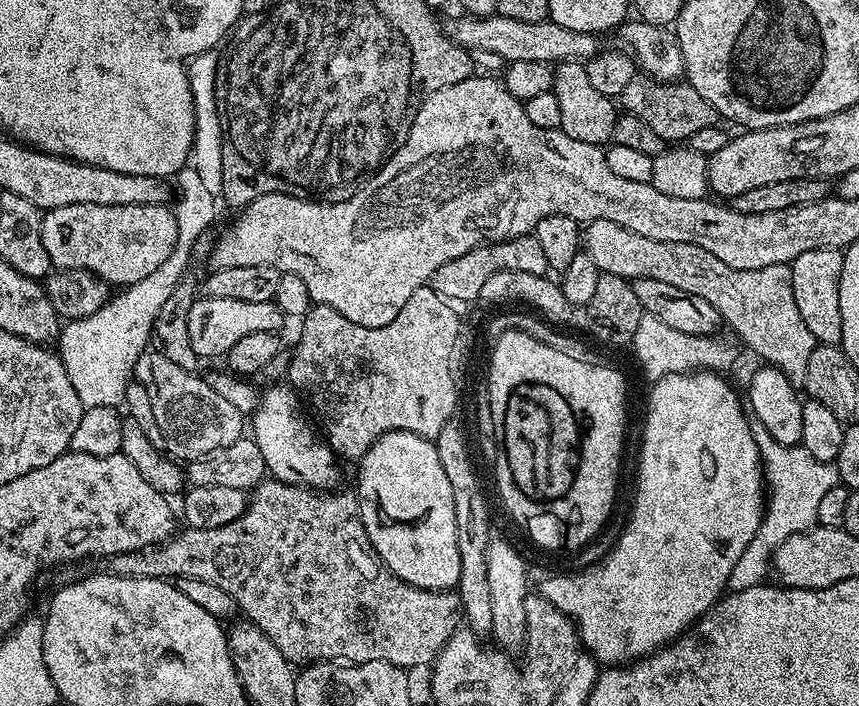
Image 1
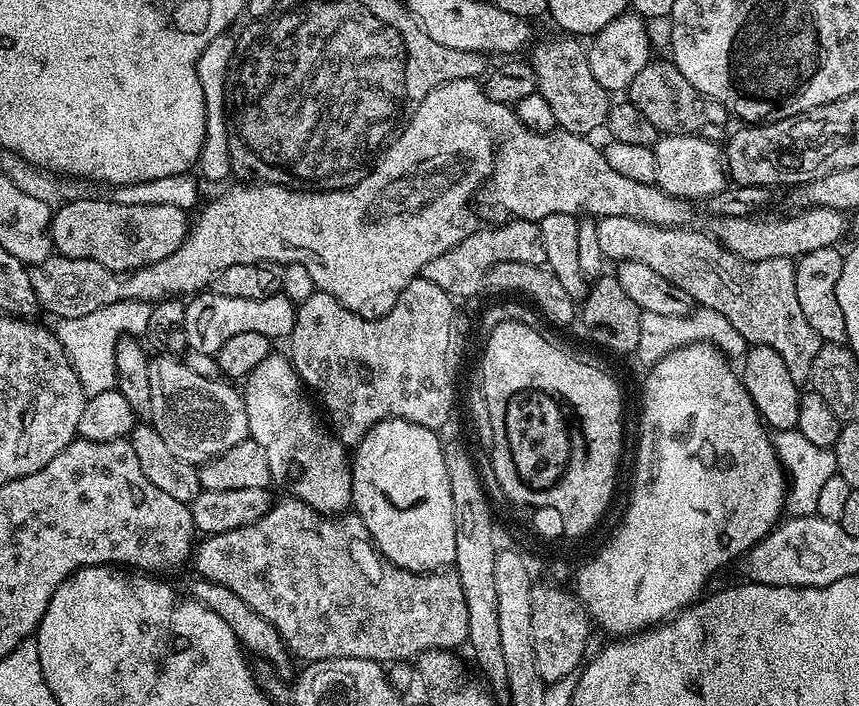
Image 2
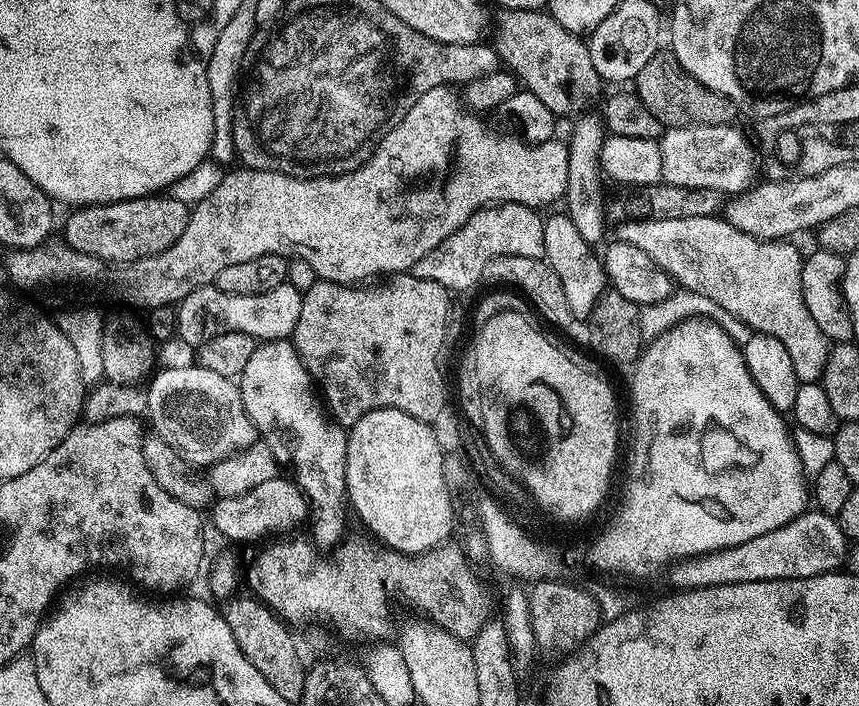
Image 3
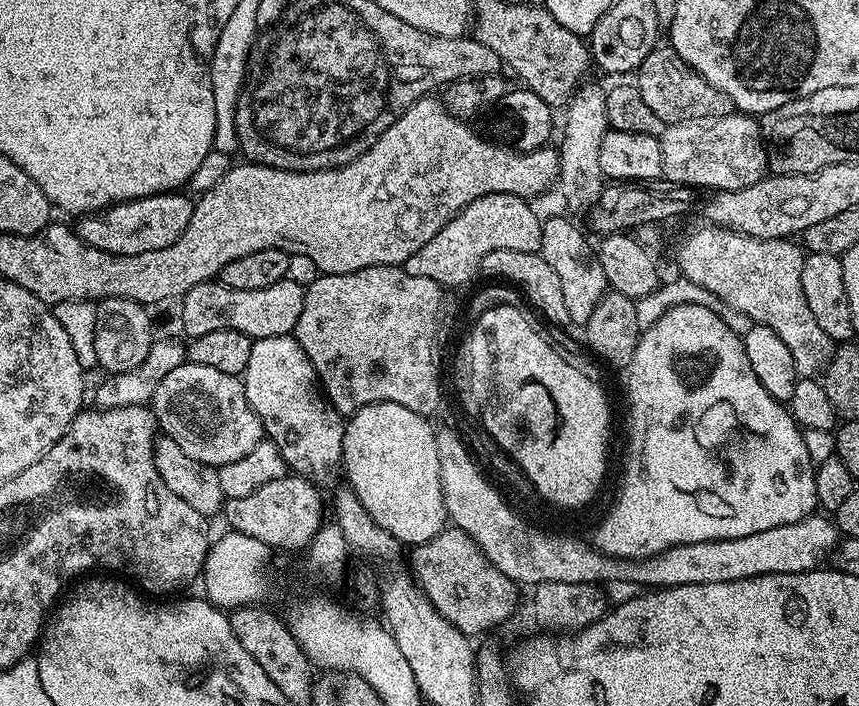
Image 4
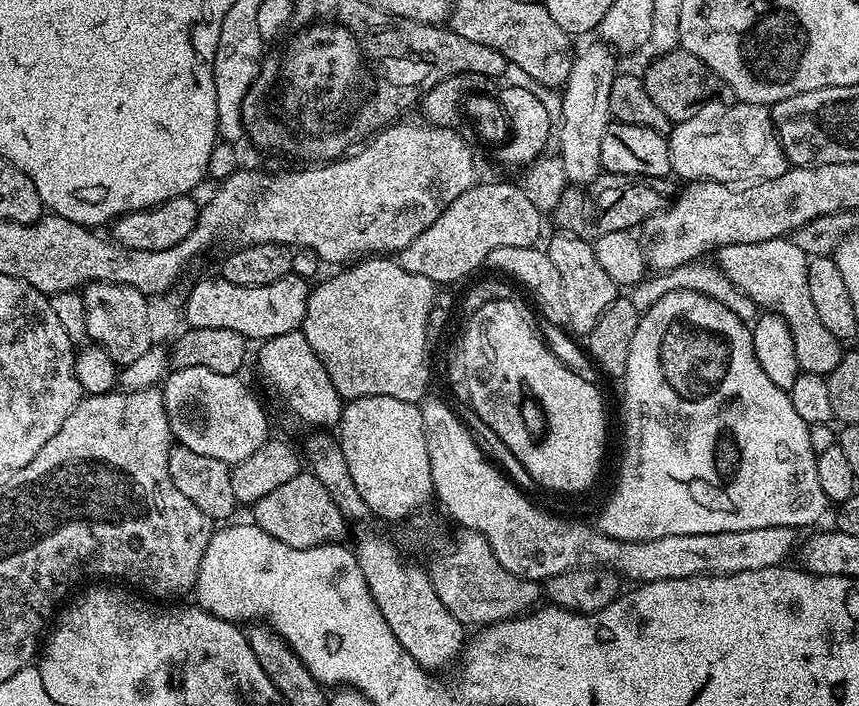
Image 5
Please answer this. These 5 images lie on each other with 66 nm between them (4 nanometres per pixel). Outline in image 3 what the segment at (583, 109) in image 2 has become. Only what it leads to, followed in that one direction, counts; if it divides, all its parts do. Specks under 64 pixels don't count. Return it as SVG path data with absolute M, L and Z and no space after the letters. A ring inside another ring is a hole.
M501 11L499 15L500 29L496 32L494 47L501 65L515 73L527 91L542 98L542 103L557 118L583 117L589 111L587 108L601 99L602 87L598 70L594 70L594 62L590 62L587 43L577 33L566 30L566 26L559 24L547 11Z

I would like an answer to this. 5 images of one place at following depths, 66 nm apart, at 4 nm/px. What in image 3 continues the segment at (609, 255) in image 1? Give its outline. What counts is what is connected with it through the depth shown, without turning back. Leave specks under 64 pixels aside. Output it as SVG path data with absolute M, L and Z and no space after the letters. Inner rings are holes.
M711 216L710 218L666 218L665 220L633 220L625 219L625 224L616 228L615 239L628 242L638 250L644 250L654 258L661 270L671 276L683 291L702 294L710 298L722 310L730 310L734 318L738 318L753 333L761 332L770 338L778 338L782 346L786 346L791 361L794 362L794 374L801 384L815 384L824 372L830 341L822 330L818 330L814 318L810 318L810 310L806 310L806 298L802 298L802 252L792 242L774 240L758 240L738 230L726 218Z

